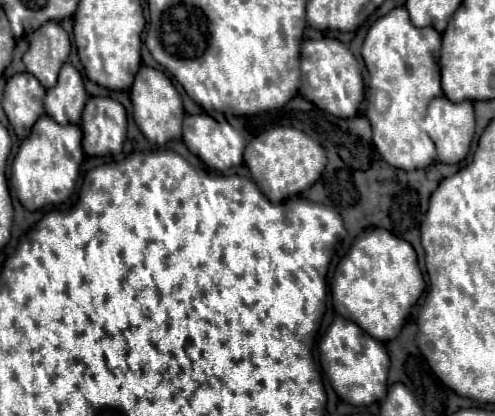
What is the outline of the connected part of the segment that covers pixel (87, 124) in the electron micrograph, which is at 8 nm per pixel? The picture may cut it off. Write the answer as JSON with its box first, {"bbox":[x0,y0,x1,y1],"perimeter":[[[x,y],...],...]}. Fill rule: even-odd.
{"bbox":[82,98,126,156],"perimeter":[[[90,98],[82,114],[84,152],[88,156],[118,154],[126,140],[126,110],[112,98]]]}

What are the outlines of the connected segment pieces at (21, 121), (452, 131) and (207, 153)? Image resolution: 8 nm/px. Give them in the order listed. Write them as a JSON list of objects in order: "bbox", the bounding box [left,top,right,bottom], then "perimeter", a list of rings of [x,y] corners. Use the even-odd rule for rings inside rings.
[{"bbox":[2,72,46,140],"perimeter":[[[30,72],[16,74],[6,82],[2,108],[20,140],[28,136],[28,128],[44,114],[44,94],[46,88]]]},{"bbox":[424,96,474,164],"perimeter":[[[446,96],[434,98],[424,128],[436,146],[436,160],[458,164],[466,158],[474,138],[474,106],[470,100],[454,104]]]},{"bbox":[184,113,246,172],"perimeter":[[[202,113],[198,114],[198,116],[186,116],[184,118],[184,142],[186,142],[188,150],[194,156],[198,156],[208,168],[214,168],[214,170],[220,170],[220,172],[240,165],[243,162],[246,146],[244,136],[228,122],[222,122],[227,121],[223,114],[215,113],[213,116],[208,115],[207,113]],[[218,124],[220,124],[220,128],[218,128]]]}]

